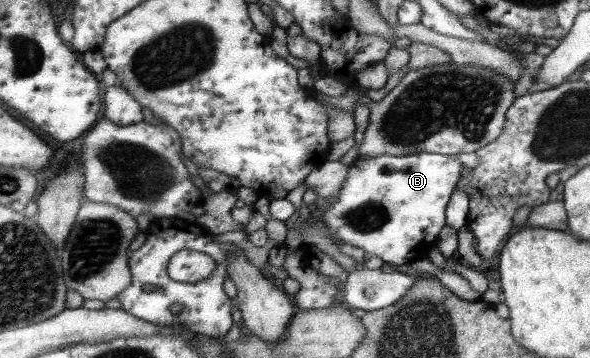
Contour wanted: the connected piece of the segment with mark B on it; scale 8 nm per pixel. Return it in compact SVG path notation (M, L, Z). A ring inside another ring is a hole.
M426 151L353 161L338 200L328 206L323 217L320 214L319 222L342 244L362 250L365 258L376 256L396 266L424 259L445 224L445 209L463 170L451 155Z

